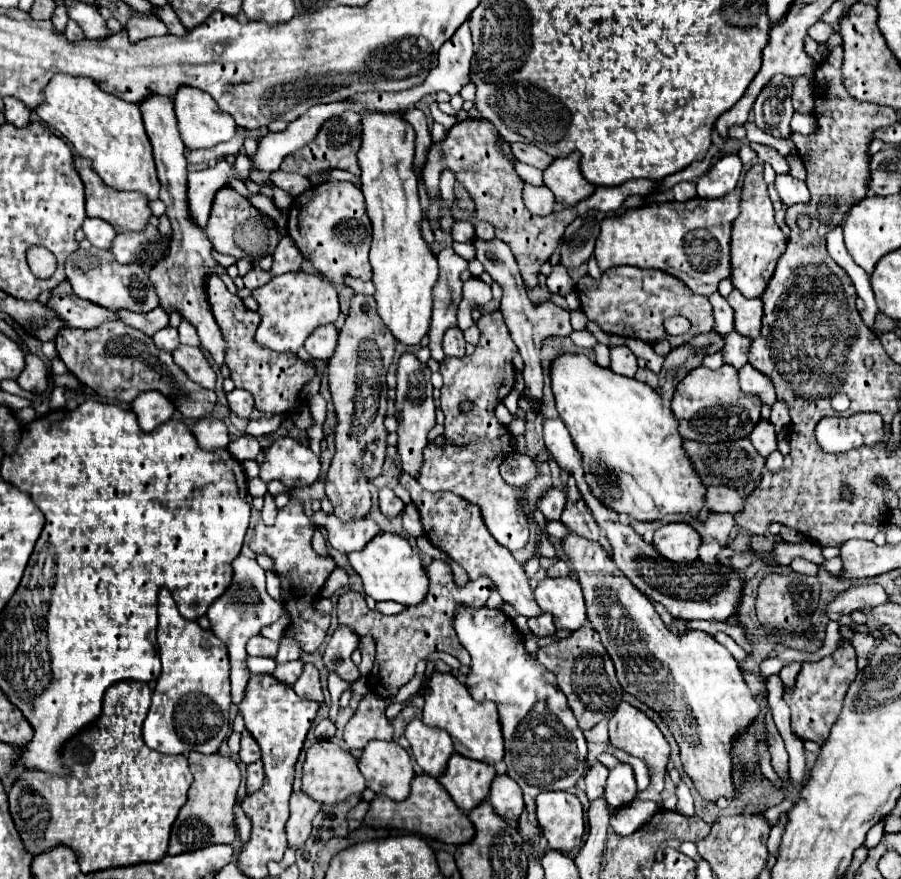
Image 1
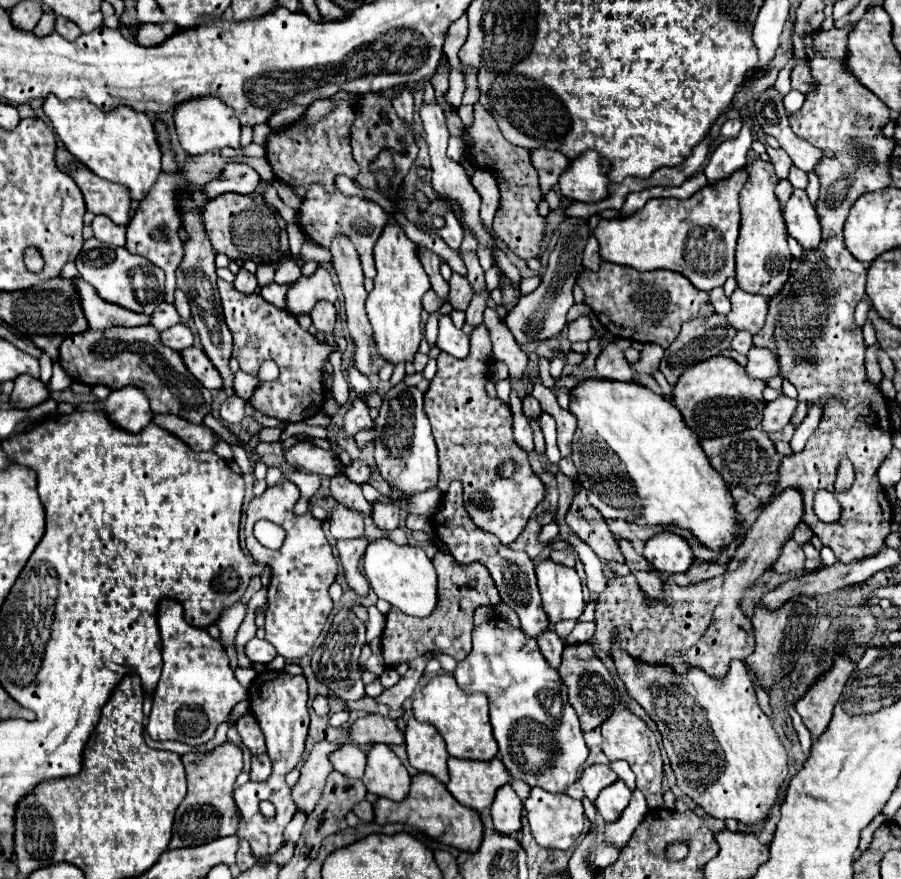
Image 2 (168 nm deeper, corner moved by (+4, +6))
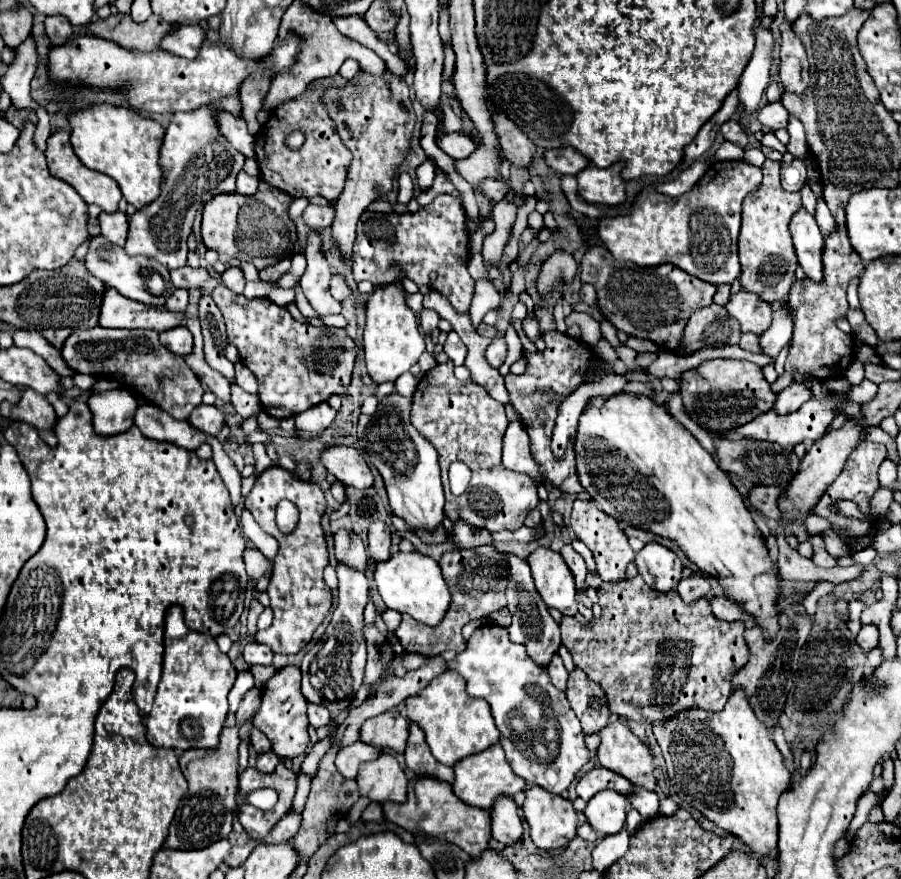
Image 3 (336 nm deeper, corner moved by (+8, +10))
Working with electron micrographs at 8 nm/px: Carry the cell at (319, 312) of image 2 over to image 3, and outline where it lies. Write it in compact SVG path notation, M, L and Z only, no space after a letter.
M310 232L308 234L308 244L304 250L304 256L308 260L306 272L300 280L300 286L310 302L310 306L316 310L316 314L328 316L328 314L340 314L340 302L334 300L328 292L328 278L332 276L330 266L320 250L320 234Z

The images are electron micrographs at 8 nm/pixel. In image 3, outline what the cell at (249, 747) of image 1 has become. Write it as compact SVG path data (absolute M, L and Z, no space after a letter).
M250 728L250 744L252 744L252 748L258 752L258 754L264 754L264 752L268 752L270 750L270 740L258 730L258 728Z

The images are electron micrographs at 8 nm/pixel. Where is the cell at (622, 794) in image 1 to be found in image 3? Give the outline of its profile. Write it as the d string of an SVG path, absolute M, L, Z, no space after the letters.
M602 790L588 800L584 814L590 826L602 836L606 836L606 832L618 832L618 828L624 826L626 808L628 800L624 794L614 790Z

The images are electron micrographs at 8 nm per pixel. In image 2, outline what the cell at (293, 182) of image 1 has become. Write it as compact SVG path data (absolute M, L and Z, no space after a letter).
M204 152L200 156L194 156L192 160L180 160L178 170L174 174L170 172L162 172L154 184L154 188L150 188L148 196L140 202L134 218L130 220L130 224L126 226L126 248L132 254L140 254L144 258L148 258L152 264L156 264L158 268L162 268L166 272L166 284L168 284L168 302L174 302L174 286L176 286L176 278L174 272L178 268L178 264L182 262L184 256L184 248L182 248L182 240L178 236L178 230L182 228L182 218L180 218L180 208L178 208L178 196L182 192L188 192L194 196L196 190L202 190L206 186L206 180L214 180L214 176L218 176L218 172L222 172L222 168L226 168L228 162L244 162L250 164L262 180L272 180L272 168L268 162L256 162L256 160L230 160L230 158L222 158L220 152Z

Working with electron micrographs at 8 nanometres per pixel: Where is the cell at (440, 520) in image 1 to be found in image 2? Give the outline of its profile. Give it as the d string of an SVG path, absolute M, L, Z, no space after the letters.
M456 480L450 484L448 494L444 494L444 498L440 502L440 510L432 518L432 528L434 528L436 536L448 546L450 554L460 564L470 564L472 560L478 560L490 570L490 574L498 586L498 592L502 596L502 602L508 604L518 614L520 624L522 624L522 632L526 636L536 638L550 628L548 616L546 616L546 612L542 612L542 600L540 600L540 592L536 586L536 574L534 574L532 560L528 558L526 552L512 550L510 546L504 546L494 534L480 530L470 520L464 504L462 504L462 482Z

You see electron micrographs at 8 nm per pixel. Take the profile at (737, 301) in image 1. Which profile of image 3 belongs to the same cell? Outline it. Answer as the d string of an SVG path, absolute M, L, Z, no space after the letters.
M746 290L732 294L730 302L726 304L726 310L730 312L732 318L740 322L742 332L752 332L758 336L770 326L774 314L768 302Z

